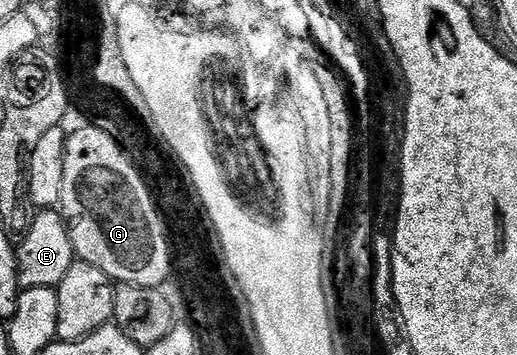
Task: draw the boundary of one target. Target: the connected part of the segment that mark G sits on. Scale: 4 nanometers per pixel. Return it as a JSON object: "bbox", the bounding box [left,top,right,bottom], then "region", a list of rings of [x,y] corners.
{"bbox":[58,128,174,289],"region":[[[87,128],[68,133],[62,195],[58,206],[68,226],[73,254],[79,260],[90,263],[90,267],[98,267],[98,271],[121,285],[137,285],[147,289],[163,286],[163,281],[174,273],[174,249],[153,190],[140,178],[143,177],[141,170],[132,164],[131,157],[121,149],[117,141],[110,139],[106,131]]]}

